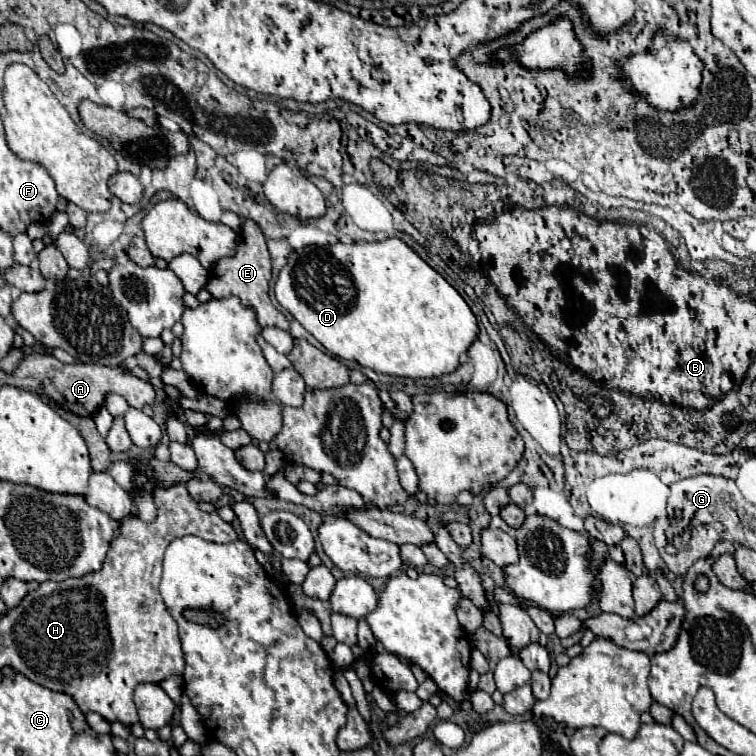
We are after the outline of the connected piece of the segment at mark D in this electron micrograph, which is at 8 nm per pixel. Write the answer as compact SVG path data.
M398 237L374 243L336 243L292 251L286 267L276 279L274 295L278 303L332 355L354 359L362 367L370 367L384 375L424 379L452 373L470 343L478 337L478 323L468 303L440 273L426 265L420 255Z

